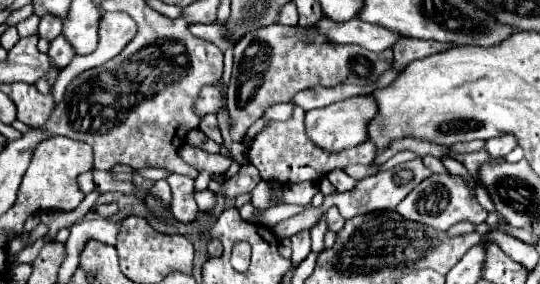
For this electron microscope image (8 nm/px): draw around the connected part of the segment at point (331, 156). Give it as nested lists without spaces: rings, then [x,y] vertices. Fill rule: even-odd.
[[[294,106],[294,112],[288,120],[278,122],[270,120],[262,132],[258,132],[250,144],[250,164],[254,164],[266,182],[278,182],[278,184],[298,184],[304,180],[318,182],[334,168],[346,168],[354,164],[370,166],[374,162],[374,144],[362,142],[356,148],[342,150],[342,152],[324,152],[318,146],[314,146],[306,134],[304,134],[304,110],[300,106]]]

